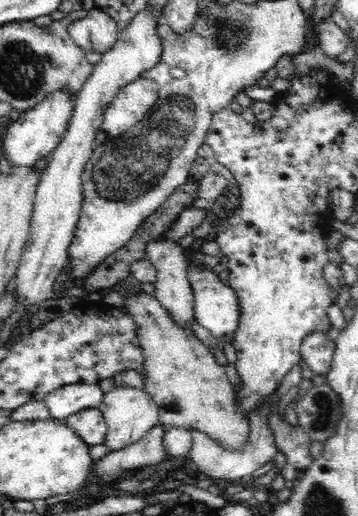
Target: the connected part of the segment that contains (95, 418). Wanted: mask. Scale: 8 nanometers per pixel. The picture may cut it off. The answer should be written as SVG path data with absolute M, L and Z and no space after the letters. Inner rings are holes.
M100 408L83 409L70 415L65 420L68 426L76 431L76 435L80 436L80 439L88 444L88 447L104 443L107 423Z

